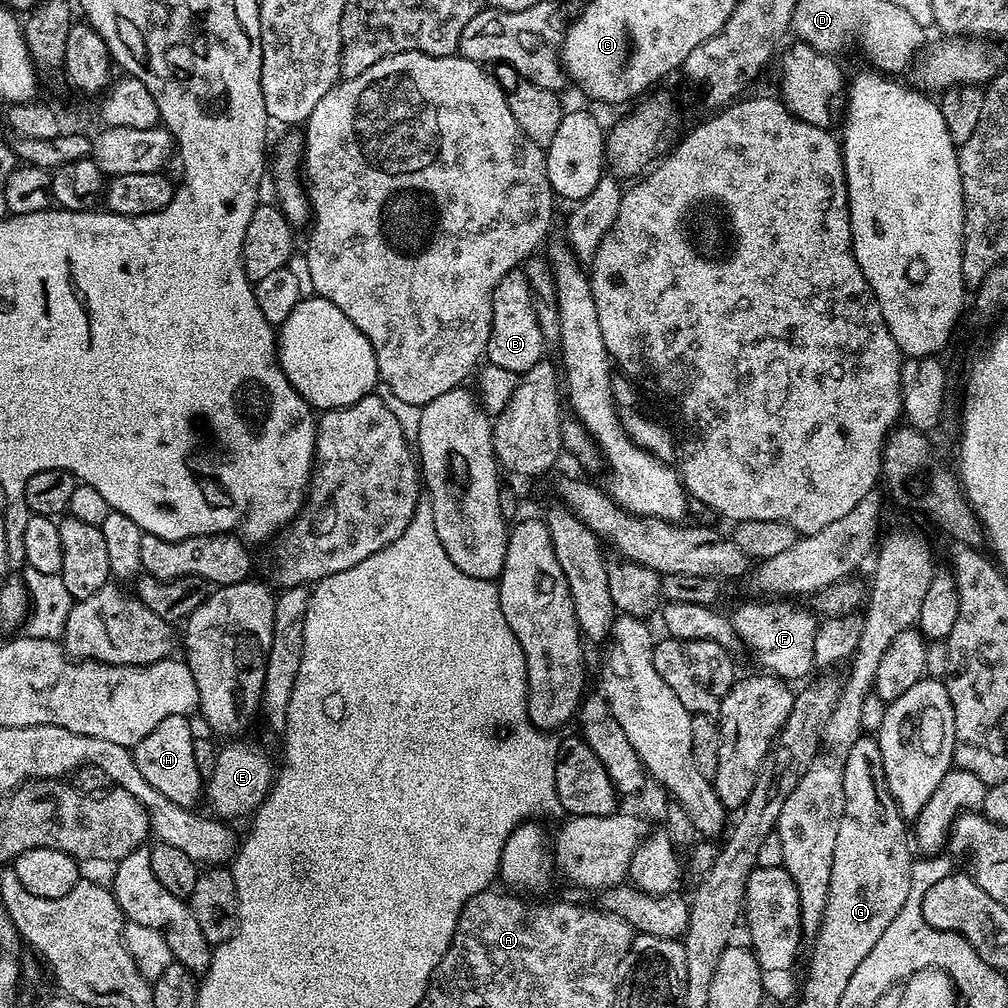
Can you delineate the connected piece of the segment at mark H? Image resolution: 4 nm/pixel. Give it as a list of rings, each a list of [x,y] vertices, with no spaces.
[[[171,715],[146,734],[134,749],[136,765],[142,770],[142,778],[150,782],[170,798],[170,802],[178,802],[178,806],[191,809],[196,799],[201,799],[202,789],[205,787],[205,777],[198,770],[198,762],[194,762],[194,731],[191,721],[182,715]]]

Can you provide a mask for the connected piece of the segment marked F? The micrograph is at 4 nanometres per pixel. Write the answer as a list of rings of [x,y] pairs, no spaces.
[[[773,599],[773,604],[740,604],[730,612],[735,639],[744,643],[750,651],[756,652],[761,669],[785,682],[803,681],[813,664],[814,638],[818,627],[817,617],[812,617],[804,608],[783,604],[783,599]]]

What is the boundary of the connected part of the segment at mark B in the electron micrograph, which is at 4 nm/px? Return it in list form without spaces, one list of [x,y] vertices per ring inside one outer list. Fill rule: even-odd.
[[[510,271],[498,282],[492,295],[492,325],[486,353],[487,363],[502,370],[523,374],[544,355],[542,333],[534,314],[531,286],[523,271]]]

